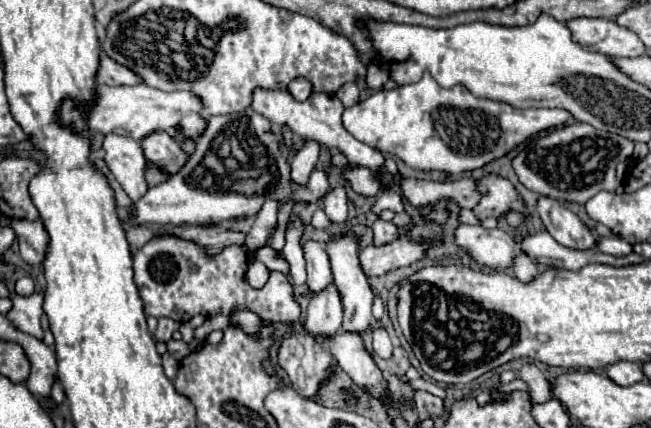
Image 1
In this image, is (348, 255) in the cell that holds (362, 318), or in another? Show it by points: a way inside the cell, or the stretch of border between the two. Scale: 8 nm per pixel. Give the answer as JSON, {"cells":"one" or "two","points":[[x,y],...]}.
{"cells":"one","points":[[353,287]]}

